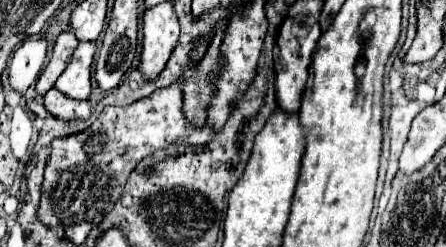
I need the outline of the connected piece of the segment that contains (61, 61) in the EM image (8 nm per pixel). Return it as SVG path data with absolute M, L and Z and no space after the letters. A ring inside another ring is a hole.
M70 29L58 35L58 39L56 39L56 43L54 43L52 59L50 59L48 67L42 71L42 75L40 75L38 83L36 83L38 95L44 97L44 95L54 87L56 79L58 79L58 77L62 75L62 71L66 69L66 65L68 65L68 61L70 61L70 57L72 57L72 53L74 53L76 47L78 47L78 41L76 41L76 37L74 37L74 33L72 33Z

